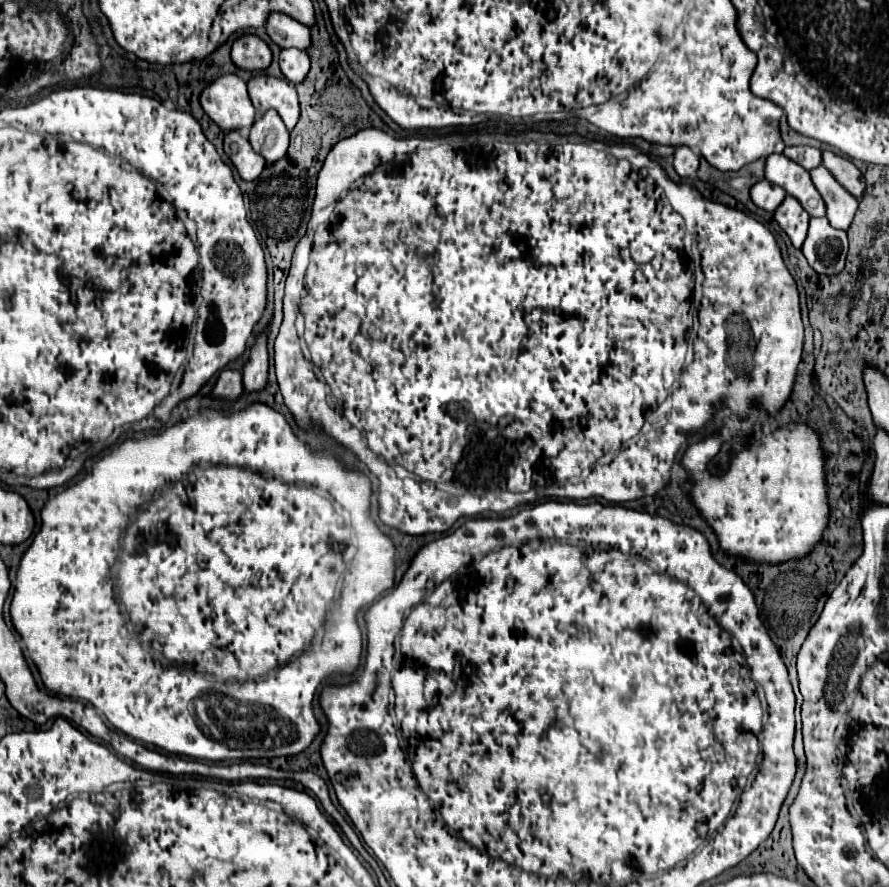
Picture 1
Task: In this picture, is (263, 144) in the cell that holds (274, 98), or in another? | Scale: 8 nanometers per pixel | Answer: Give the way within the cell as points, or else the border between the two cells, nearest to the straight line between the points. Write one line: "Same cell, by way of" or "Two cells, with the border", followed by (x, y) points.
Two cells, with the border (257, 116), (262, 116), (266, 111), (273, 109), (278, 112), (282, 121), (284, 121), (286, 129), (290, 132)

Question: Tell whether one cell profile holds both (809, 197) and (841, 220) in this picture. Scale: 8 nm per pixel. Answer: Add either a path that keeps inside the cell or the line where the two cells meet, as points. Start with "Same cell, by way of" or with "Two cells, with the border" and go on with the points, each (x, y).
Two cells, with the border (810, 172), (812, 181), (814, 182), (816, 189), (818, 189), (820, 195), (822, 196), (822, 199), (824, 199), (825, 201), (827, 207), (826, 216)

